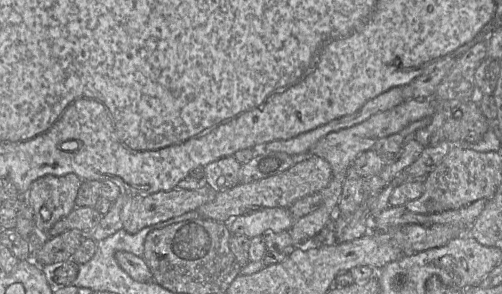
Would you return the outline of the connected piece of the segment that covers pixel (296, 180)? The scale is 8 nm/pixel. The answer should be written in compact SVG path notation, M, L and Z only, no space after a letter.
M307 155L289 169L263 179L248 183L238 183L235 186L218 192L216 197L200 206L198 215L215 221L229 223L233 218L262 208L289 208L300 198L322 192L328 187L332 178L332 167L324 158L317 155Z

